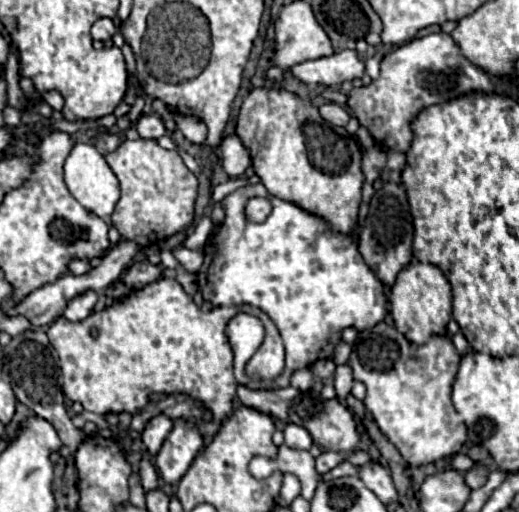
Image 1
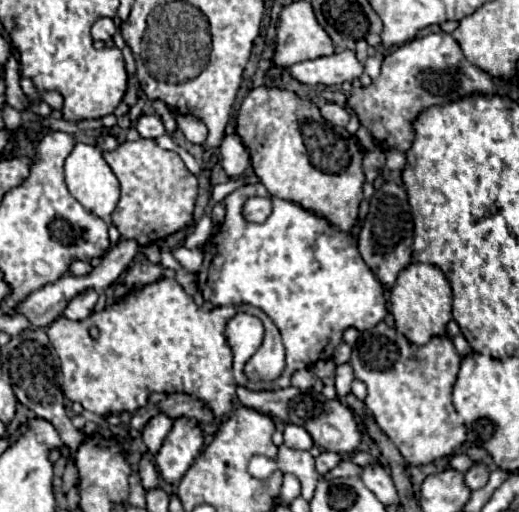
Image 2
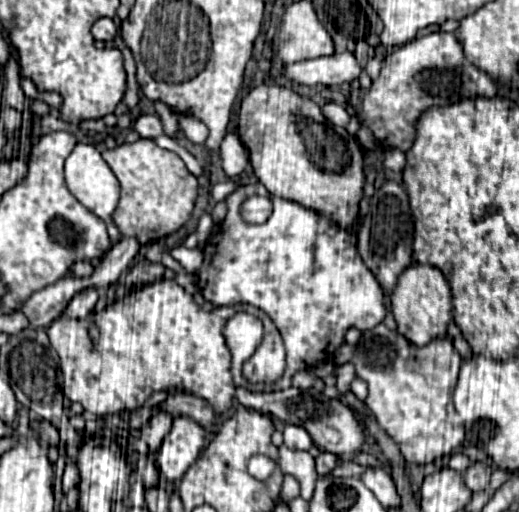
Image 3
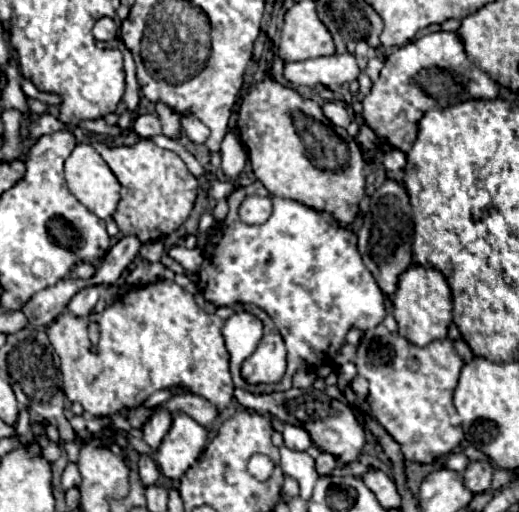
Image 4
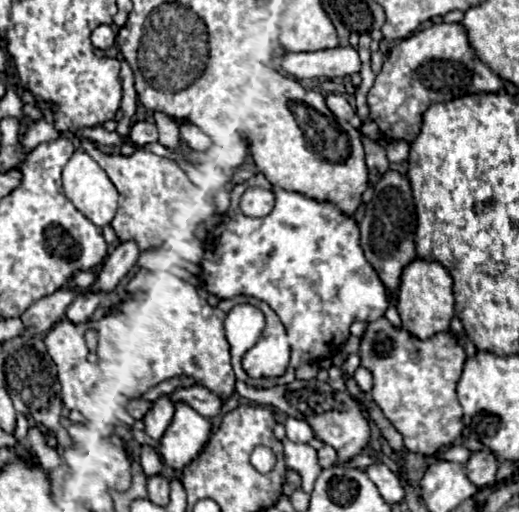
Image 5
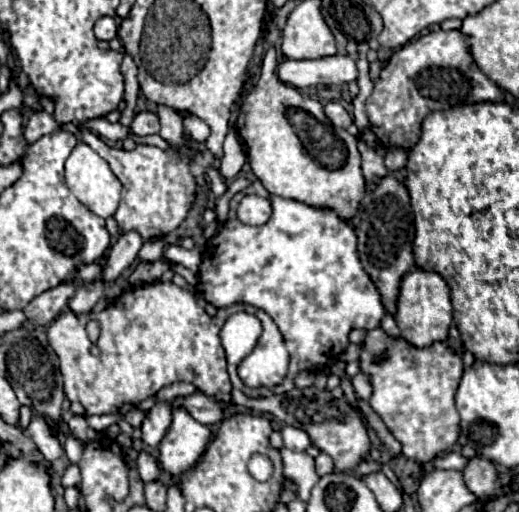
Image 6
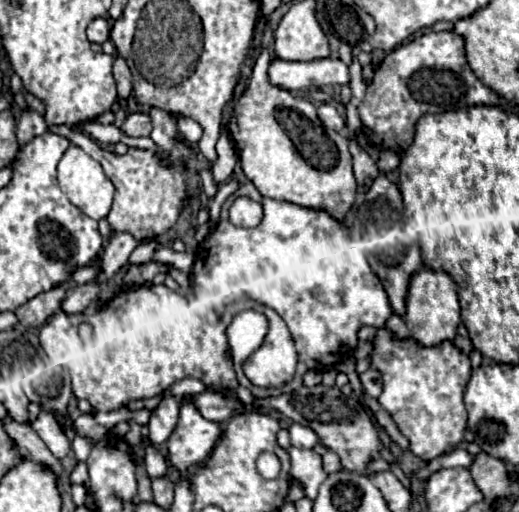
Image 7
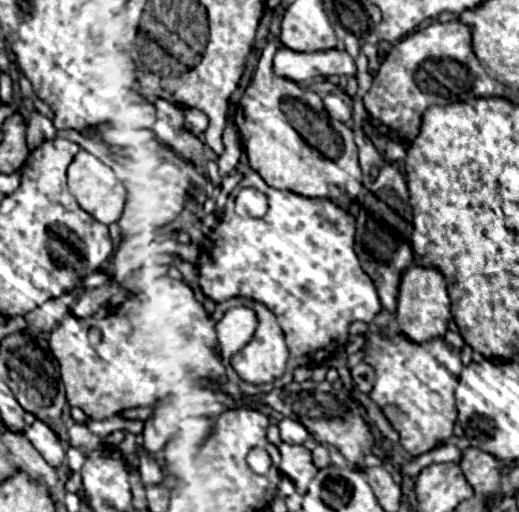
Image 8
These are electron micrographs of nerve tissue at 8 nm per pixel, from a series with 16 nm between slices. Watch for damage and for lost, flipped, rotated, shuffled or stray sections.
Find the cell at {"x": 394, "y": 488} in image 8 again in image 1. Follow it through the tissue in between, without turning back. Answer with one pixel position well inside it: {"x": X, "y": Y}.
{"x": 376, "y": 477}

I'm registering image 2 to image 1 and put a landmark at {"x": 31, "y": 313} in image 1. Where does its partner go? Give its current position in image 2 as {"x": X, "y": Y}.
{"x": 31, "y": 313}

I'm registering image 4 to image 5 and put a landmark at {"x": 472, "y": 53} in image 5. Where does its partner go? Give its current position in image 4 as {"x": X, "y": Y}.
{"x": 469, "y": 61}

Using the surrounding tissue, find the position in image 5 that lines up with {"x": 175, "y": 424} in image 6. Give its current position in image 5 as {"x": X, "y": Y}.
{"x": 177, "y": 416}

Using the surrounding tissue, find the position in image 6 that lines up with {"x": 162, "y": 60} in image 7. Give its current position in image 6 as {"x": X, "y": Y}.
{"x": 170, "y": 58}

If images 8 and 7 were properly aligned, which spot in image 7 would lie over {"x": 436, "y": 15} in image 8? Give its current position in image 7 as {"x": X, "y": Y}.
{"x": 430, "y": 24}

